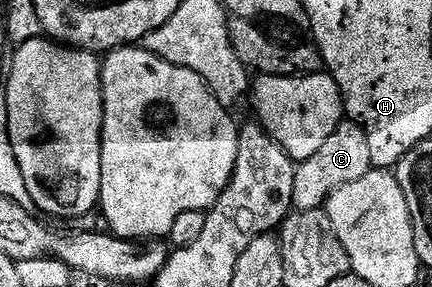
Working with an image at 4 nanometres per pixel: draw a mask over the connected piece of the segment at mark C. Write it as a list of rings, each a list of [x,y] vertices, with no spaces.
[[[343,120],[331,132],[331,136],[311,156],[311,160],[296,163],[295,192],[293,193],[293,210],[319,210],[325,202],[343,184],[351,184],[359,180],[359,176],[367,176],[369,170],[374,169],[371,164],[371,147],[367,145],[367,132],[360,121]]]

